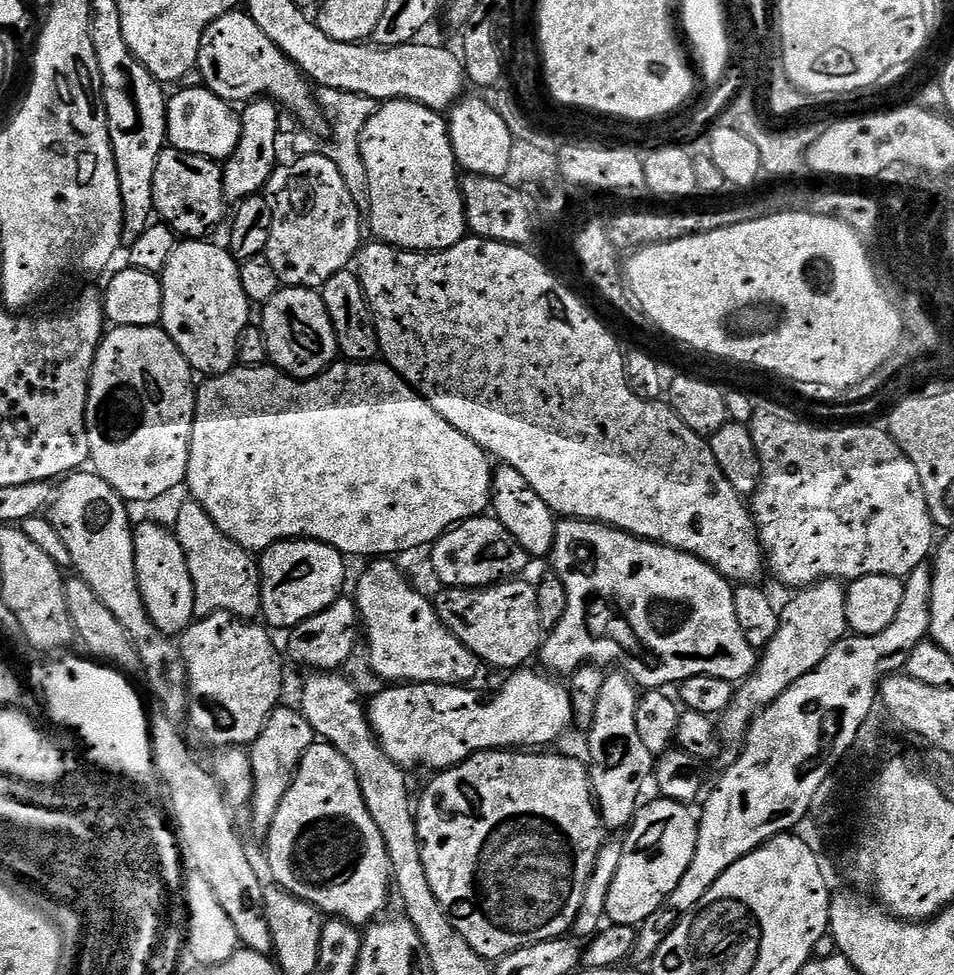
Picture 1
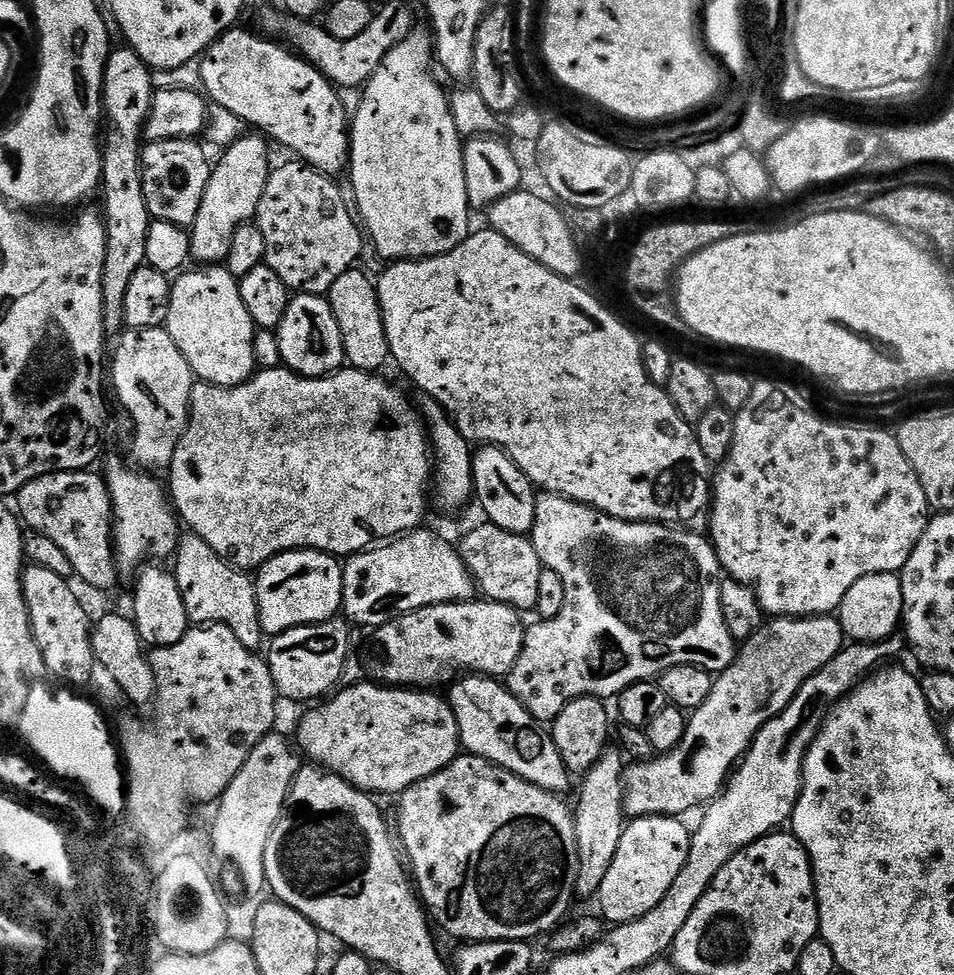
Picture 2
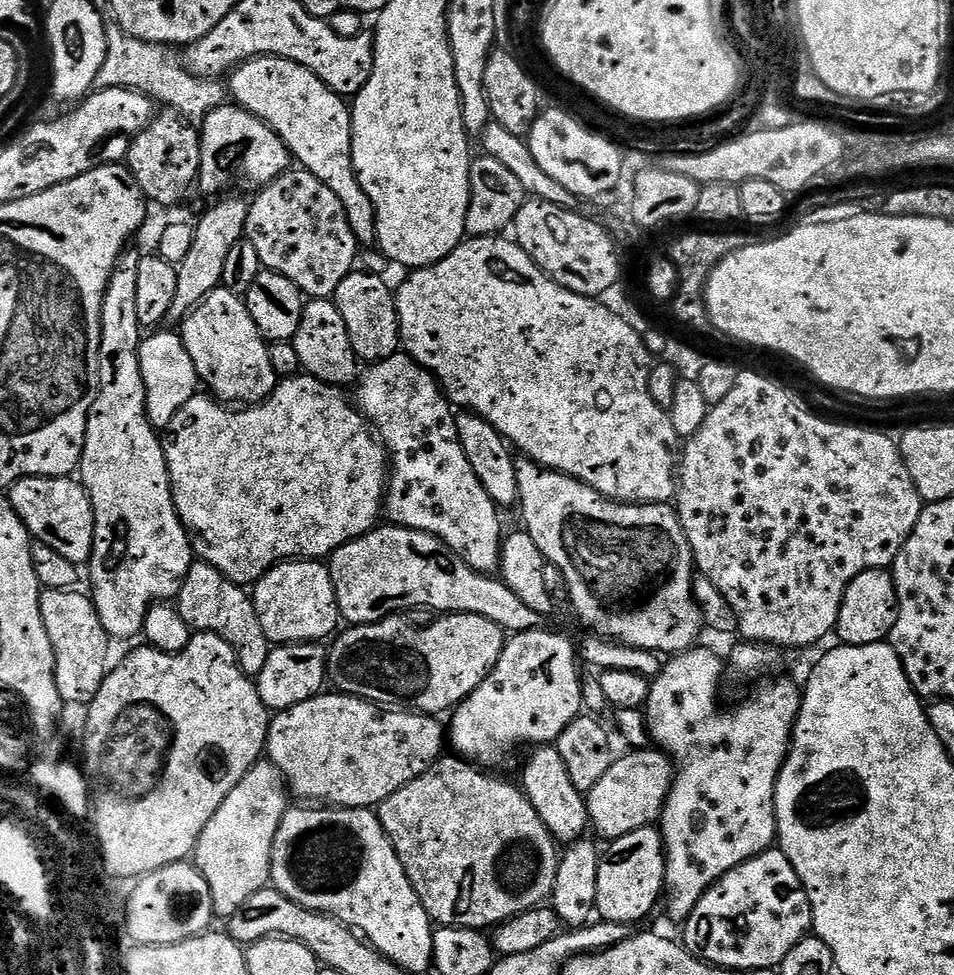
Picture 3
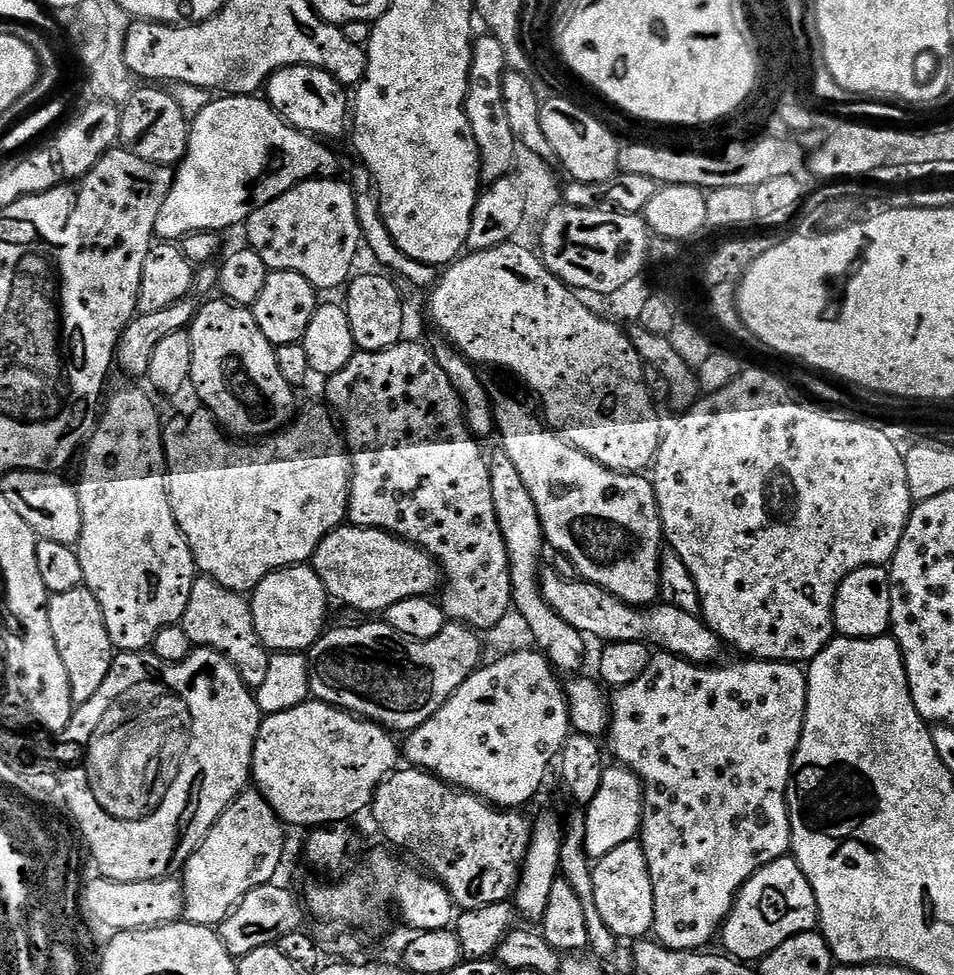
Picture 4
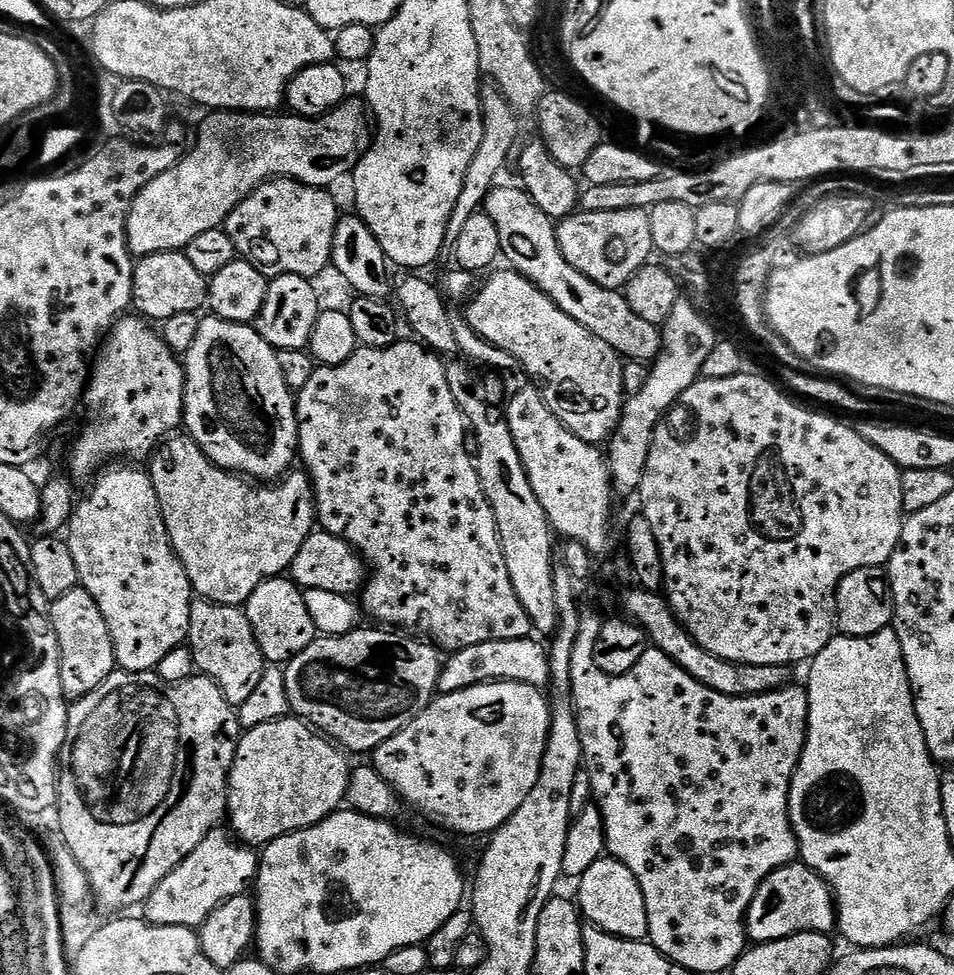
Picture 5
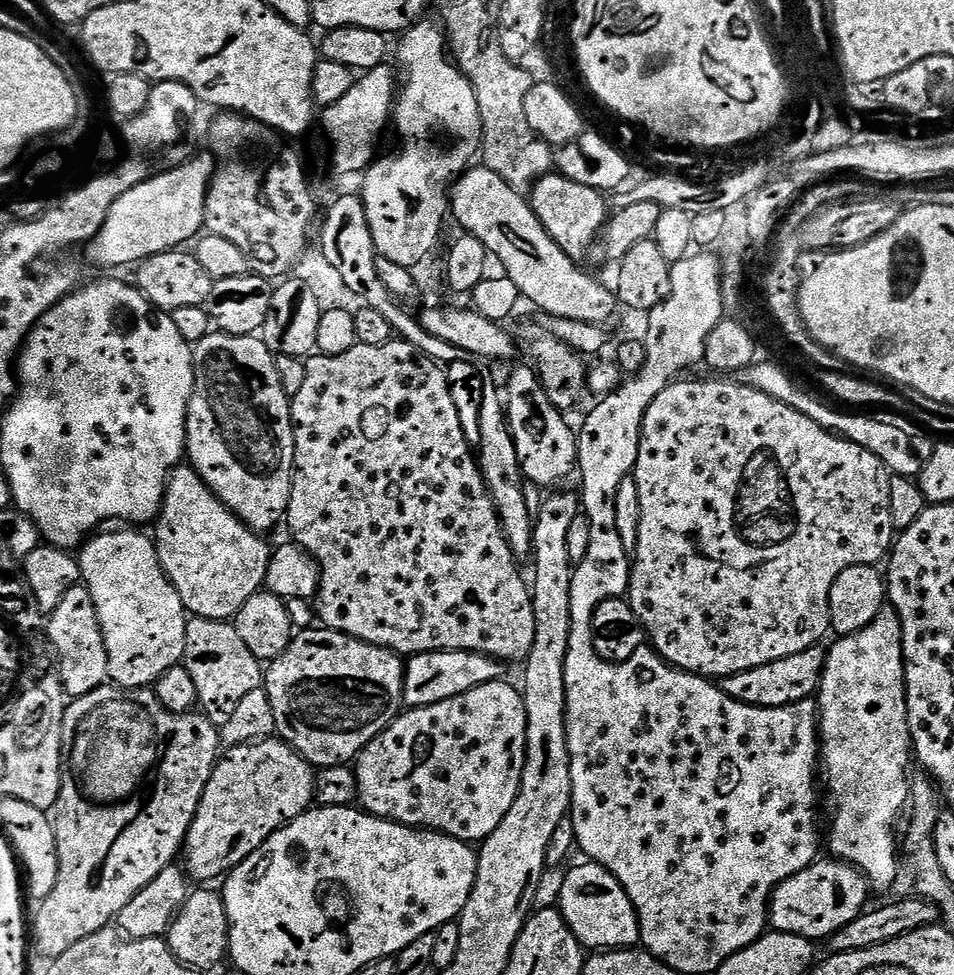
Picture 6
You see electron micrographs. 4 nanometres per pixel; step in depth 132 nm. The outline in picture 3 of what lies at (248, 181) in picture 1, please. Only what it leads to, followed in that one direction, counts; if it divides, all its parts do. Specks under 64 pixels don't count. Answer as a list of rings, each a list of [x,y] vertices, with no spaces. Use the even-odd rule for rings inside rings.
[[[229,195],[220,198],[216,204],[200,221],[195,221],[194,242],[190,245],[190,254],[182,258],[177,267],[178,290],[174,294],[174,303],[170,306],[167,323],[172,326],[183,325],[184,319],[191,314],[209,294],[222,284],[222,270],[226,266],[226,254],[230,254],[230,246],[239,240],[245,239],[244,227],[248,217],[249,201],[239,200],[238,197]],[[228,199],[229,200],[224,200]]]

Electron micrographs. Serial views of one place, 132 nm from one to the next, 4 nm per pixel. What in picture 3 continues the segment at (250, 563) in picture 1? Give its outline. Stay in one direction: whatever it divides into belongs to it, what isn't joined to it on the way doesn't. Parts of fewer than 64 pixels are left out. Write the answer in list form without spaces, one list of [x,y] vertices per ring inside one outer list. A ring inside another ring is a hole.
[[[194,562],[190,566],[174,607],[180,611],[182,622],[186,622],[193,633],[218,634],[218,638],[227,642],[236,651],[236,661],[249,678],[255,678],[262,666],[266,666],[270,641],[262,630],[262,622],[258,622],[251,595],[241,585],[214,570],[214,566],[203,562]]]

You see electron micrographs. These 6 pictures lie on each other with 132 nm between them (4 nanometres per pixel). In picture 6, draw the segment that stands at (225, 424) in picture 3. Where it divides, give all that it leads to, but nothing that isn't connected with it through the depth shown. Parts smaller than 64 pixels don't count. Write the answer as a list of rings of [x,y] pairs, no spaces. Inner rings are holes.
[[[191,466],[175,468],[168,479],[168,489],[164,491],[164,505],[155,521],[154,539],[162,570],[170,578],[178,598],[182,598],[184,608],[192,616],[207,620],[231,621],[246,606],[246,602],[264,588],[264,579],[270,566],[273,549],[263,535],[247,528],[228,507],[206,486],[206,482]]]

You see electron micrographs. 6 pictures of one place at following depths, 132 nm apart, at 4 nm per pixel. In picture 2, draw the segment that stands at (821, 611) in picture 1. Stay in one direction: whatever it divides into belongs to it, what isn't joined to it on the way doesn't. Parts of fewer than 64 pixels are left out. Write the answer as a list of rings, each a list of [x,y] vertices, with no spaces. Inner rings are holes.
[[[810,616],[810,617],[775,617],[770,621],[761,625],[759,631],[752,635],[746,640],[739,649],[736,655],[735,661],[722,673],[717,675],[717,678],[713,681],[711,691],[709,692],[708,698],[704,700],[700,707],[695,708],[689,715],[687,722],[685,723],[684,734],[682,742],[674,748],[674,750],[666,753],[661,753],[657,758],[649,758],[645,761],[637,761],[631,763],[625,769],[624,776],[624,812],[627,817],[636,819],[644,816],[684,816],[688,810],[698,806],[701,807],[707,802],[710,802],[719,796],[720,792],[723,791],[724,785],[727,783],[728,777],[731,775],[733,768],[739,763],[739,760],[747,752],[752,740],[755,738],[757,733],[760,732],[762,726],[777,716],[789,703],[793,700],[794,694],[797,693],[798,689],[813,676],[818,670],[824,668],[831,662],[846,644],[846,637],[841,629],[840,621],[837,617],[831,616]]]

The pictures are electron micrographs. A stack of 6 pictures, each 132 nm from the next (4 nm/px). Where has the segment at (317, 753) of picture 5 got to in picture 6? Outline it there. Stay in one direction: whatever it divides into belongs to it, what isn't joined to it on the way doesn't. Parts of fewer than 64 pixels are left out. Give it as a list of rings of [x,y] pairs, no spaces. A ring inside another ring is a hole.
[[[269,738],[266,740],[257,740],[255,744],[238,744],[229,747],[227,751],[221,755],[220,759],[216,761],[216,769],[210,778],[210,782],[206,786],[206,790],[202,794],[202,802],[196,811],[196,818],[192,823],[192,829],[188,832],[188,839],[186,841],[186,856],[188,852],[188,868],[186,867],[187,875],[191,877],[193,881],[216,879],[219,881],[221,878],[227,877],[228,873],[235,870],[243,860],[250,858],[250,854],[257,852],[279,828],[285,828],[291,820],[298,818],[302,813],[313,807],[315,794],[316,772],[312,765],[307,764],[307,762],[300,757],[300,753],[292,749],[289,744],[284,743],[283,740],[279,738]]]

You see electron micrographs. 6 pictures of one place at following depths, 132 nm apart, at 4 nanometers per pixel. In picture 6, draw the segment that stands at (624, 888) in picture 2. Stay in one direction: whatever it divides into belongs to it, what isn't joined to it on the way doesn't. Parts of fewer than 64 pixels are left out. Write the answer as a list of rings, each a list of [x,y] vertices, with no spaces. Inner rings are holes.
[[[583,862],[577,868],[569,867],[565,876],[560,895],[559,909],[564,915],[564,921],[578,938],[578,942],[588,950],[632,950],[640,944],[640,920],[636,916],[636,907],[630,902],[626,890],[614,878],[614,874],[607,872],[601,864]]]

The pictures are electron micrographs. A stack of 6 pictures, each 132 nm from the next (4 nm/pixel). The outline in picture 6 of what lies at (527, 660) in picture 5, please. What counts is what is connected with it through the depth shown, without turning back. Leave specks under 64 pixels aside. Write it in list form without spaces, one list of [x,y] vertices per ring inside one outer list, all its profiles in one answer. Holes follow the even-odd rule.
[[[417,652],[409,655],[404,671],[404,703],[409,709],[434,706],[478,686],[486,686],[505,674],[505,665],[485,652]]]

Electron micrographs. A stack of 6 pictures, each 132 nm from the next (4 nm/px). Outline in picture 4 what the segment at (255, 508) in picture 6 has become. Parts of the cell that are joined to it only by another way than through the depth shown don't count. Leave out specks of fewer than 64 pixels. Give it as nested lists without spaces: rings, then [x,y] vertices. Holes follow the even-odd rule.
[[[215,298],[201,303],[187,329],[190,338],[190,388],[232,438],[263,438],[288,427],[296,408],[293,385],[282,378],[276,348],[258,330],[251,307]]]

